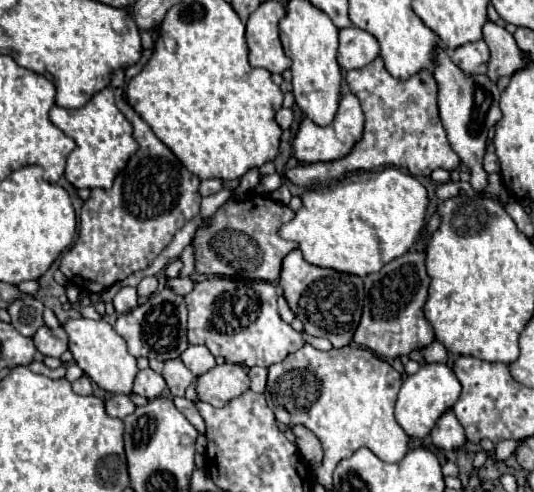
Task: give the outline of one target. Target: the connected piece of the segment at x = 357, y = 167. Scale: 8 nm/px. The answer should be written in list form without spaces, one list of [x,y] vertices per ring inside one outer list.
[[[376,57],[370,65],[348,71],[346,81],[350,91],[360,99],[362,111],[366,115],[362,141],[358,141],[352,153],[342,159],[328,161],[328,163],[304,163],[286,171],[286,177],[294,185],[302,189],[314,189],[350,171],[372,171],[382,165],[402,167],[410,171],[414,177],[420,177],[420,175],[428,177],[438,167],[452,171],[462,163],[462,159],[450,147],[446,129],[440,121],[438,83],[432,71],[420,71],[410,79],[400,81],[400,79],[394,79],[386,71],[382,59]]]

